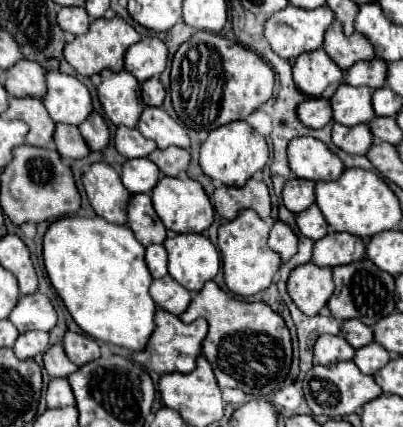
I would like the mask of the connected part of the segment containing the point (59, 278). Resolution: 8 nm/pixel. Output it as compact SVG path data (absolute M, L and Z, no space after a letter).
M68 216L52 222L44 234L44 266L52 286L60 294L74 322L90 336L102 342L112 342L128 350L144 350L154 332L156 302L150 296L152 274L144 262L144 246L134 238L128 226L116 226L100 216L80 218Z

